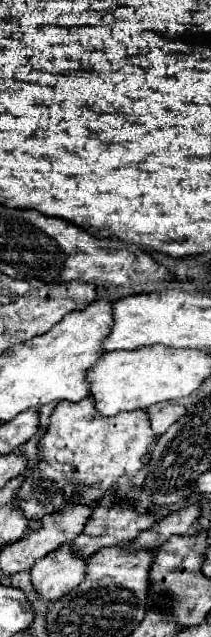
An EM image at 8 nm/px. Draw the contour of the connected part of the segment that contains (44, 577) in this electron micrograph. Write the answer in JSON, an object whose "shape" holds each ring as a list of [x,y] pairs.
{"shape":[[[63,546],[31,566],[31,582],[43,600],[55,602],[83,582],[85,560]]]}

